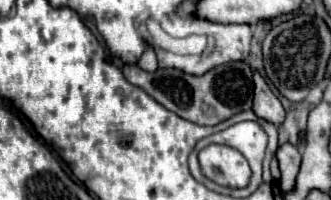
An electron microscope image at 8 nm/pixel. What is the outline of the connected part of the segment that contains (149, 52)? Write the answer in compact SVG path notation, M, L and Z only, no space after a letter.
M146 44L146 50L144 50L142 58L138 60L138 66L140 66L142 70L146 70L146 72L154 72L154 70L158 68L156 52L154 52L154 48L152 48L152 46L148 46L148 44Z

